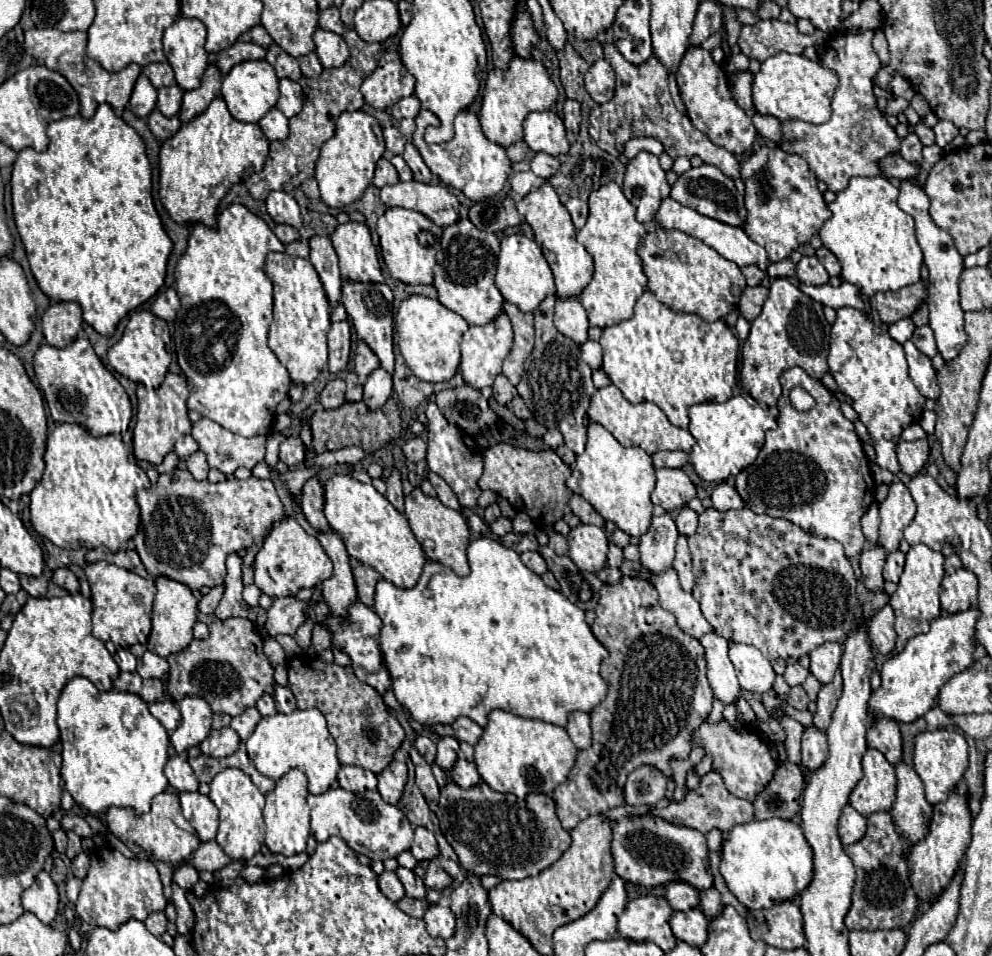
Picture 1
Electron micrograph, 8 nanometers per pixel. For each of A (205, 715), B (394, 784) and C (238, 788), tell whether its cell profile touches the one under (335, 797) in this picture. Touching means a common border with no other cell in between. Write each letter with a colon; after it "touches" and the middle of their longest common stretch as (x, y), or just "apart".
A: apart
B: touches (384, 800)
C: apart

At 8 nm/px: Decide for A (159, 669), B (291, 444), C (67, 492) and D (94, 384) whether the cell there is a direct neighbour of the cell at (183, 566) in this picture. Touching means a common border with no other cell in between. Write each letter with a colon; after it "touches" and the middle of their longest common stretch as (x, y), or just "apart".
A: apart
B: apart
C: touches (139, 508)
D: apart

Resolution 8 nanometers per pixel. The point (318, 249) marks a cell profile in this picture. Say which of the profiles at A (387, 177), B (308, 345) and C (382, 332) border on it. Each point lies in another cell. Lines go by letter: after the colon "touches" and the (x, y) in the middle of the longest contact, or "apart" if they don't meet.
A: apart
B: touches (320, 281)
C: touches (341, 290)

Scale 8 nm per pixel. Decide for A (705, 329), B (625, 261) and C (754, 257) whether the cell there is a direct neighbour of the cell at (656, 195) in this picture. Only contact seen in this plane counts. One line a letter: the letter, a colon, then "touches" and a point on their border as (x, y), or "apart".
A: apart
B: touches (633, 205)
C: touches (658, 209)

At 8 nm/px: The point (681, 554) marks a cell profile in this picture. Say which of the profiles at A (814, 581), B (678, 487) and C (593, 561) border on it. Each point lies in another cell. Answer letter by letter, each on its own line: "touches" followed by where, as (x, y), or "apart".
A: touches (691, 569)
B: apart
C: apart

